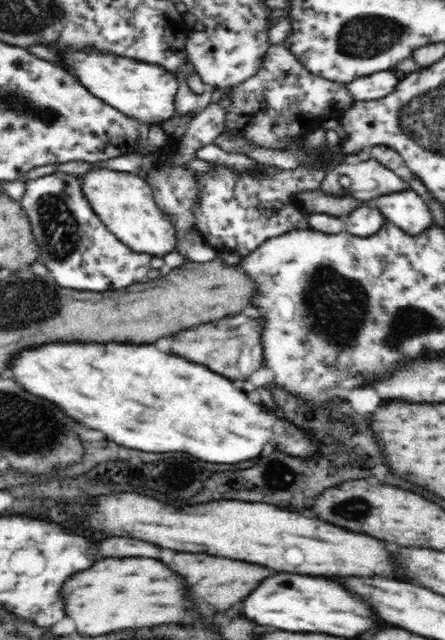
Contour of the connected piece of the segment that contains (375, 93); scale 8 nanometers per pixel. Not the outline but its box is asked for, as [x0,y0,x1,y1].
[346,70,402,101]

